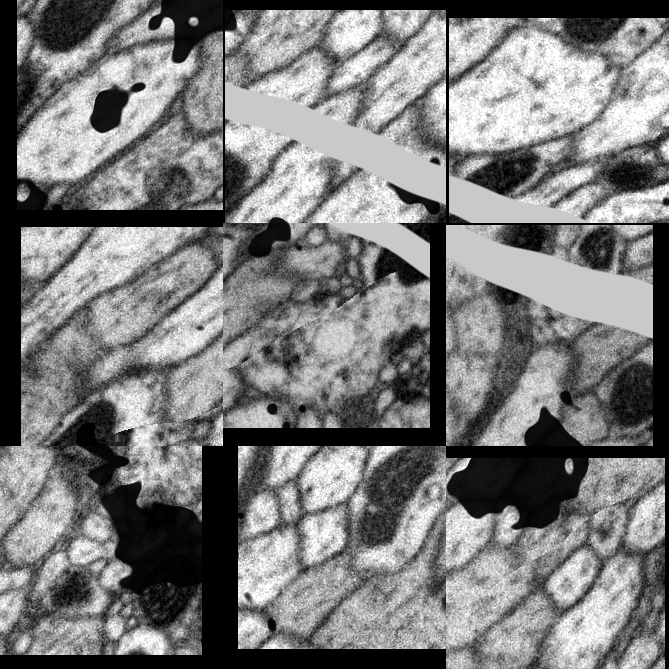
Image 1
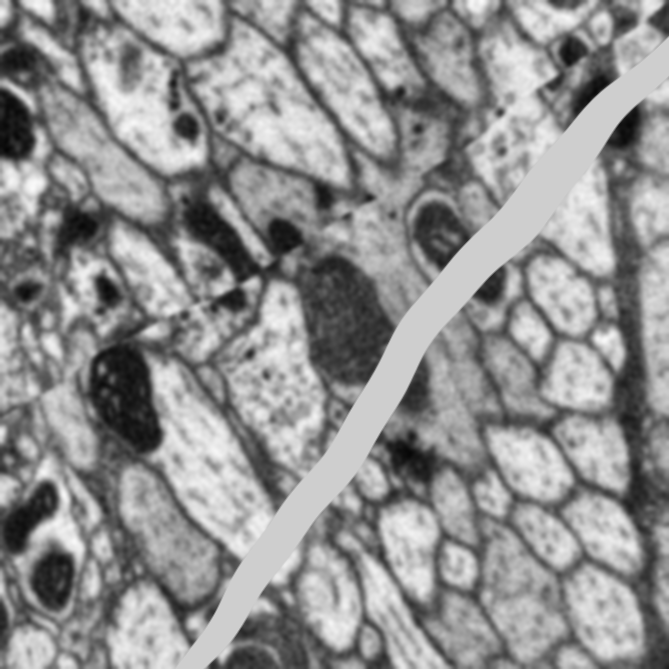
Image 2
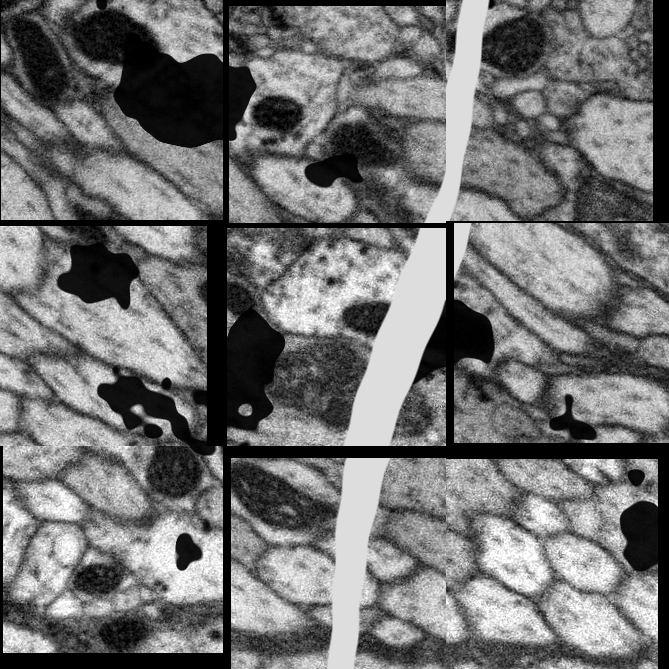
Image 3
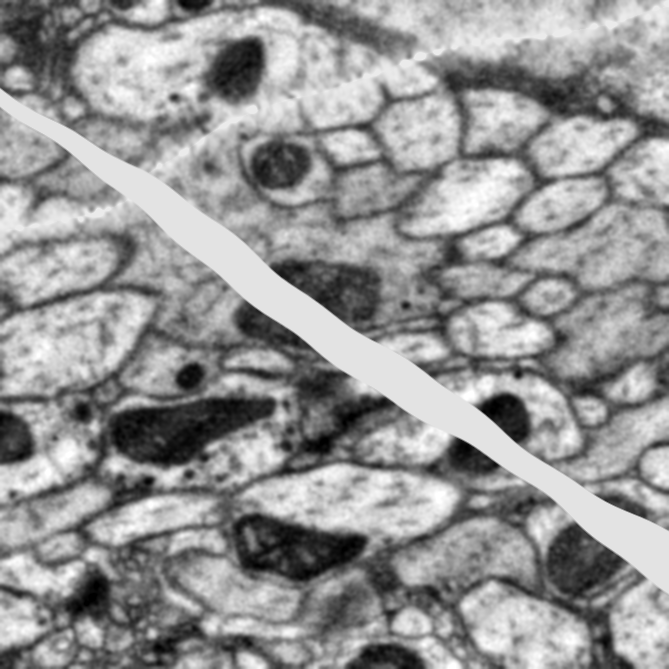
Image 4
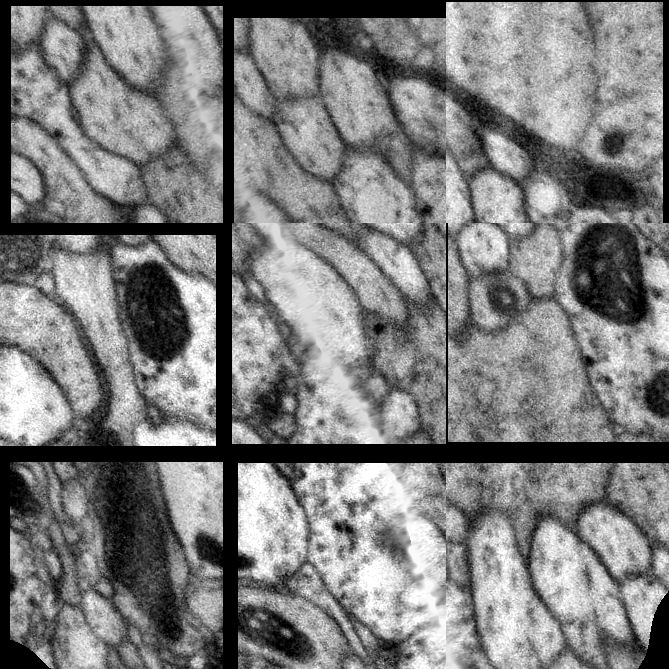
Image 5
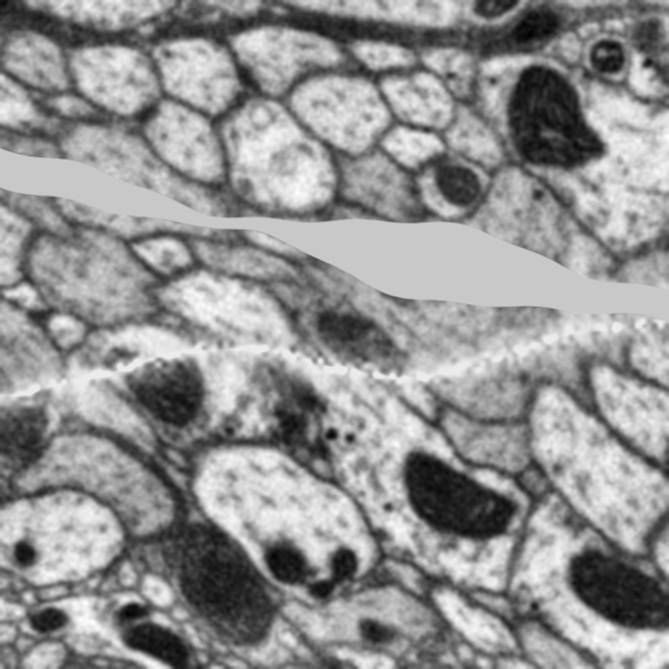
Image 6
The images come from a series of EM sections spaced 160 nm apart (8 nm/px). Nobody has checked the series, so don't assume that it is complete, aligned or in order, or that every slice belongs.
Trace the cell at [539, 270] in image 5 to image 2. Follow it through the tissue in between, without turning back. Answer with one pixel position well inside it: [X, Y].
[474, 203]

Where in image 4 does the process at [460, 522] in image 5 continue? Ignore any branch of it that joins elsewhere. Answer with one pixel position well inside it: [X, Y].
[158, 368]

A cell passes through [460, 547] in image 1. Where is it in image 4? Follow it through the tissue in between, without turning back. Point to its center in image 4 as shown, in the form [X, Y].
[553, 207]

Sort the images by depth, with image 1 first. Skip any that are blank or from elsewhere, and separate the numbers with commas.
1, 3, 2, 4, 6, 5

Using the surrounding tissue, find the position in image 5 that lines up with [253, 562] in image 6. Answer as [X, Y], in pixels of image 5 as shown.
[172, 502]

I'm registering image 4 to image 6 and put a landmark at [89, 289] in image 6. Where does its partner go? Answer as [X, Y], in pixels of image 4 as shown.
[568, 358]

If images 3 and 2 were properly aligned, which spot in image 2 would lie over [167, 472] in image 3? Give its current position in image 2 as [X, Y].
[452, 163]

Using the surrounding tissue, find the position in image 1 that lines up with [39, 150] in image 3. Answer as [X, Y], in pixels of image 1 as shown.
[592, 148]

